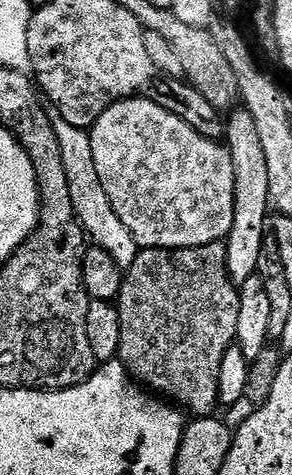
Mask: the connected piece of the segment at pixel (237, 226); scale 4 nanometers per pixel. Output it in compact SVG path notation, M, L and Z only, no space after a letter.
M234 110L229 113L224 124L224 147L230 153L232 170L234 171L234 217L232 218L232 230L224 243L228 250L230 277L233 278L235 285L240 286L249 276L258 272L262 244L268 238L268 217L272 212L270 195L268 194L268 161L264 159L264 145L260 143L260 134L256 131L256 122L252 119L250 112Z

